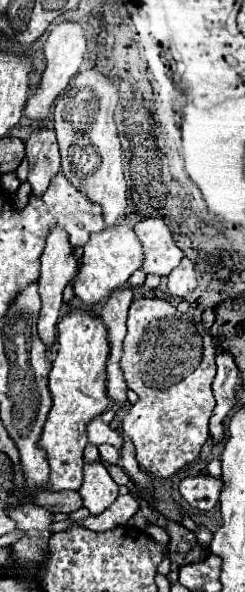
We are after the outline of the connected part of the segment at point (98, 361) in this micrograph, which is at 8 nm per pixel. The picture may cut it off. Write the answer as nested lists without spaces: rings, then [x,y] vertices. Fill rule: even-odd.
[[[70,310],[60,322],[58,322],[58,354],[52,362],[52,370],[48,374],[48,388],[52,392],[54,404],[48,414],[48,420],[44,424],[44,434],[40,438],[40,446],[48,454],[50,462],[50,490],[78,490],[82,486],[82,466],[84,466],[84,446],[88,444],[86,438],[86,424],[100,416],[108,408],[108,394],[106,394],[106,362],[110,356],[108,346],[108,330],[100,316],[88,314],[84,310]]]

